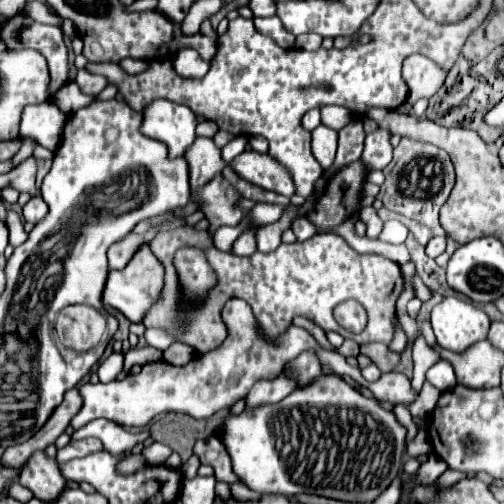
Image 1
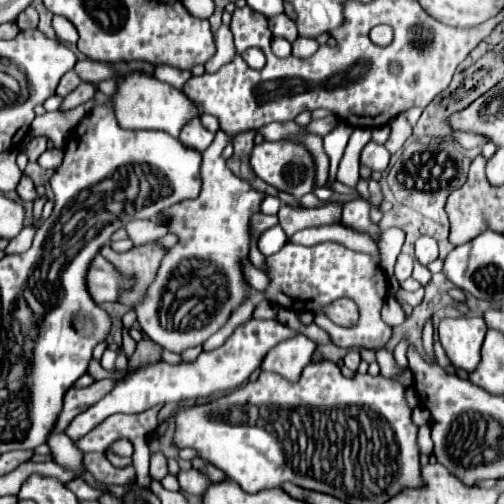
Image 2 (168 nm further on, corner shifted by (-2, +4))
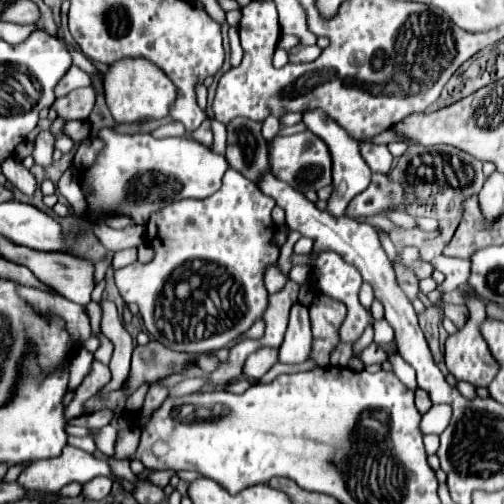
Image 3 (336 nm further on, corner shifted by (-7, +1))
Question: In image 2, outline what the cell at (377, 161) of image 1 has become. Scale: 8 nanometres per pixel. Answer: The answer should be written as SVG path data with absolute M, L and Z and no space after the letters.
M368 142L362 150L362 156L360 156L360 164L370 168L370 170L380 170L384 172L388 168L388 162L390 162L390 152L386 150L386 146L382 144L376 144L376 142Z

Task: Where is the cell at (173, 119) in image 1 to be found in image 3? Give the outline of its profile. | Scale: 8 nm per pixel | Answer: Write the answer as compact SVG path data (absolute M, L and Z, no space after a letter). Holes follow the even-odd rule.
M123 57L109 65L105 79L105 99L115 123L137 123L141 119L163 119L169 115L171 99L175 99L175 85L169 77L151 61L137 57ZM109 81L109 95L107 95Z

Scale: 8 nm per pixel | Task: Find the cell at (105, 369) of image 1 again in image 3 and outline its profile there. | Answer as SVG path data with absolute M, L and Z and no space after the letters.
M99 333L97 335L97 339L99 339L99 349L95 351L95 359L97 361L101 361L101 363L105 363L105 365L109 365L109 361L111 361L111 355L113 355L113 343L103 335L103 333Z

